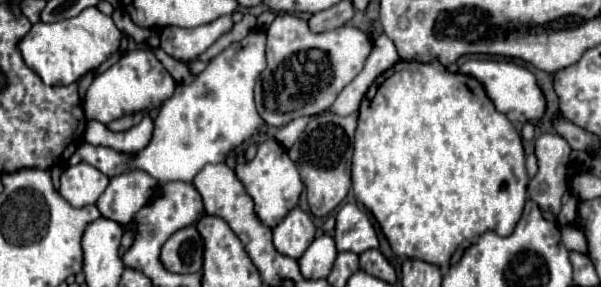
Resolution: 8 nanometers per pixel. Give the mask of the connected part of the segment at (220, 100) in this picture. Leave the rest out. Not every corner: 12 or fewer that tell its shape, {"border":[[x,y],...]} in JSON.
{"border":[[252,30],[160,106],[140,152],[82,142],[68,164],[192,182],[266,128]]}

